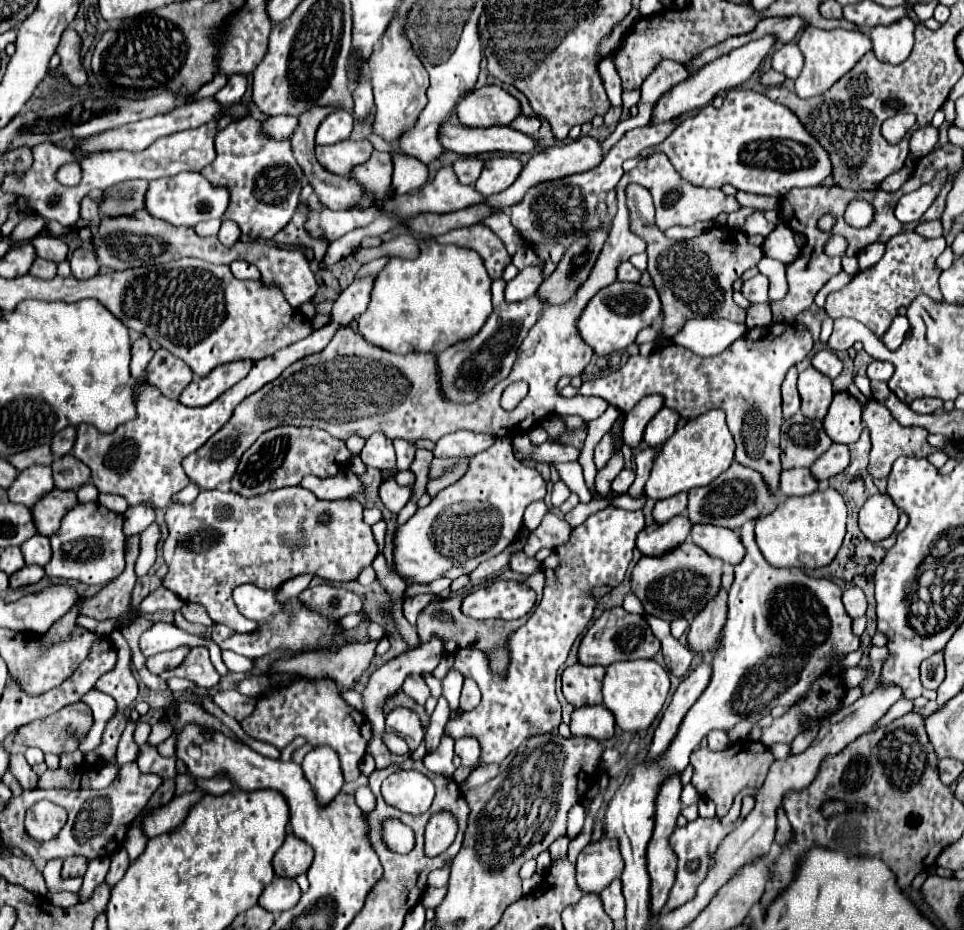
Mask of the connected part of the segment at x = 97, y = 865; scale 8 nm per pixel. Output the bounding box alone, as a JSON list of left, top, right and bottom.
[80,859,110,899]

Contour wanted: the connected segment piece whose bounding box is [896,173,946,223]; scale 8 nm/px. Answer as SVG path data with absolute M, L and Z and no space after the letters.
M940 173L940 175L934 177L934 181L930 185L924 185L918 191L912 191L912 193L904 195L896 205L896 219L900 223L918 221L924 215L924 211L932 205L932 201L936 199L944 179L946 179L946 173Z

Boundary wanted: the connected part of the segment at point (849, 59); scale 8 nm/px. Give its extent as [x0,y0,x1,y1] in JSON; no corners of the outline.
[796,27,872,99]

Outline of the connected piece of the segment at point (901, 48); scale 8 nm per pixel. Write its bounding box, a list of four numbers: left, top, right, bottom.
[870,17,914,65]

